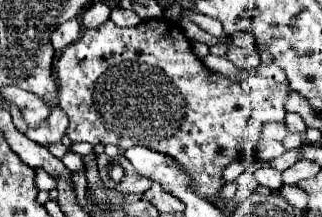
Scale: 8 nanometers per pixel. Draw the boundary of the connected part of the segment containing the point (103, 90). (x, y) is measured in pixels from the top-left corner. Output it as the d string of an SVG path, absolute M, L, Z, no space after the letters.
M164 17L148 19L136 27L118 27L110 19L98 29L84 29L80 39L62 49L56 63L58 99L56 105L68 115L68 137L72 141L116 145L122 151L144 145L174 157L182 171L194 179L194 189L202 197L214 199L224 185L222 171L232 161L252 161L262 135L262 125L282 121L286 115L286 75L274 65L242 69L242 79L234 81L222 73L210 71L192 51L178 21L172 27Z

